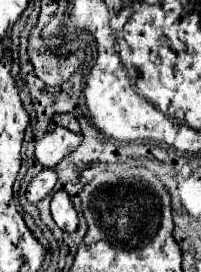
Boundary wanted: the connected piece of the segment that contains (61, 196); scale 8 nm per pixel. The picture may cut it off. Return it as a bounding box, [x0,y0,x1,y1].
[51,190,79,232]

